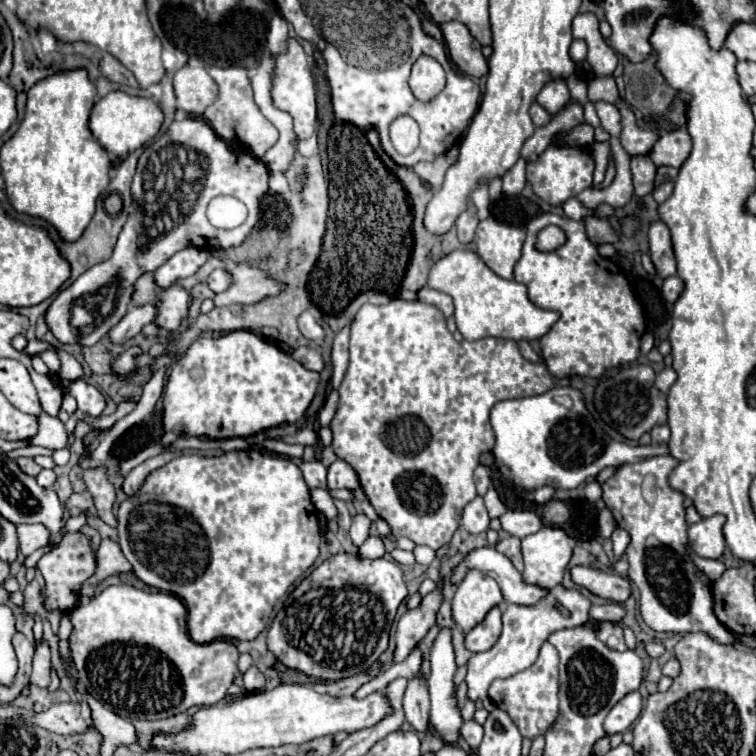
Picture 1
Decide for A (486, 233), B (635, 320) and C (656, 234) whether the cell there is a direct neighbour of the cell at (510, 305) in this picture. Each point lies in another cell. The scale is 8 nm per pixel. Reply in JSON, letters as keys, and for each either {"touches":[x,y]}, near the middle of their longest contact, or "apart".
{"A":{"touches":[492,269]},"B":{"touches":[538,307]},"C":"apart"}

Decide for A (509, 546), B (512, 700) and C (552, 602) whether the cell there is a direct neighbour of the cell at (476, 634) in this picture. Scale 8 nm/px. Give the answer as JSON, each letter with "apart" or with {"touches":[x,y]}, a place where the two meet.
{"A":"apart","B":"apart","C":{"touches":[496,637]}}

